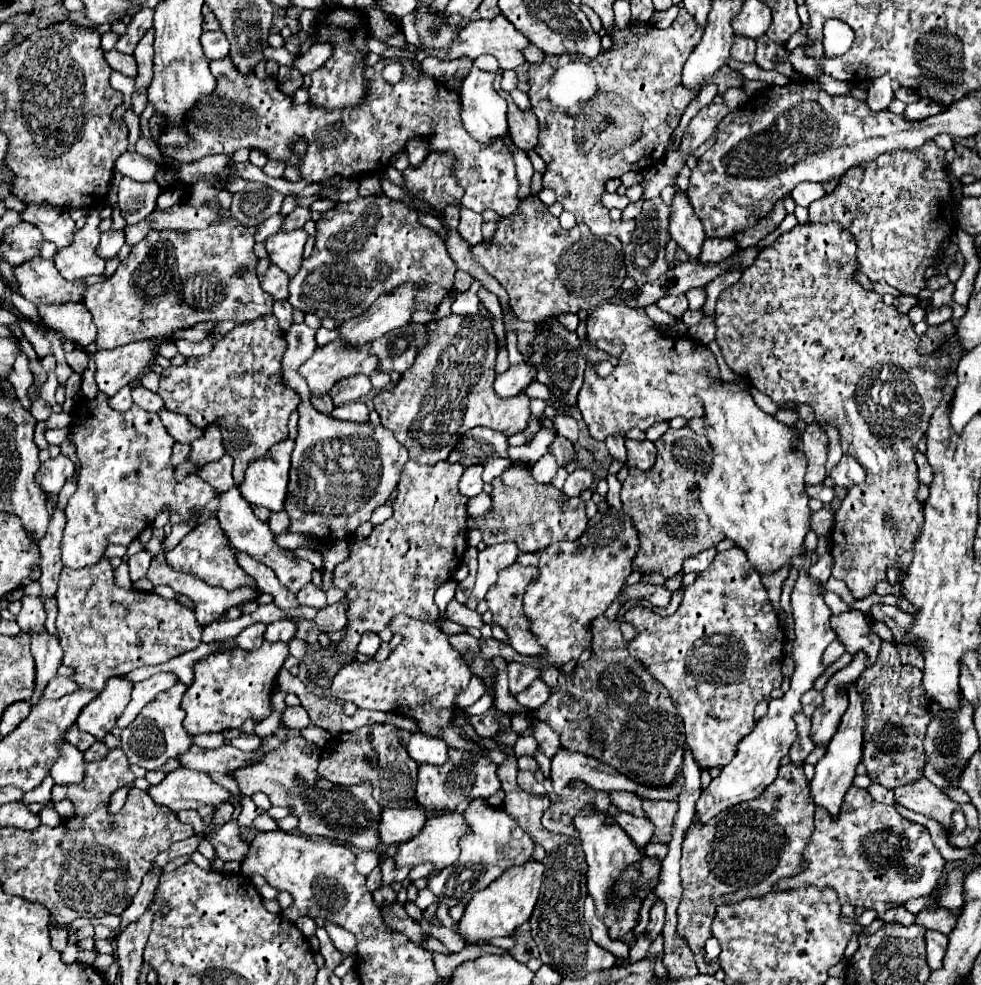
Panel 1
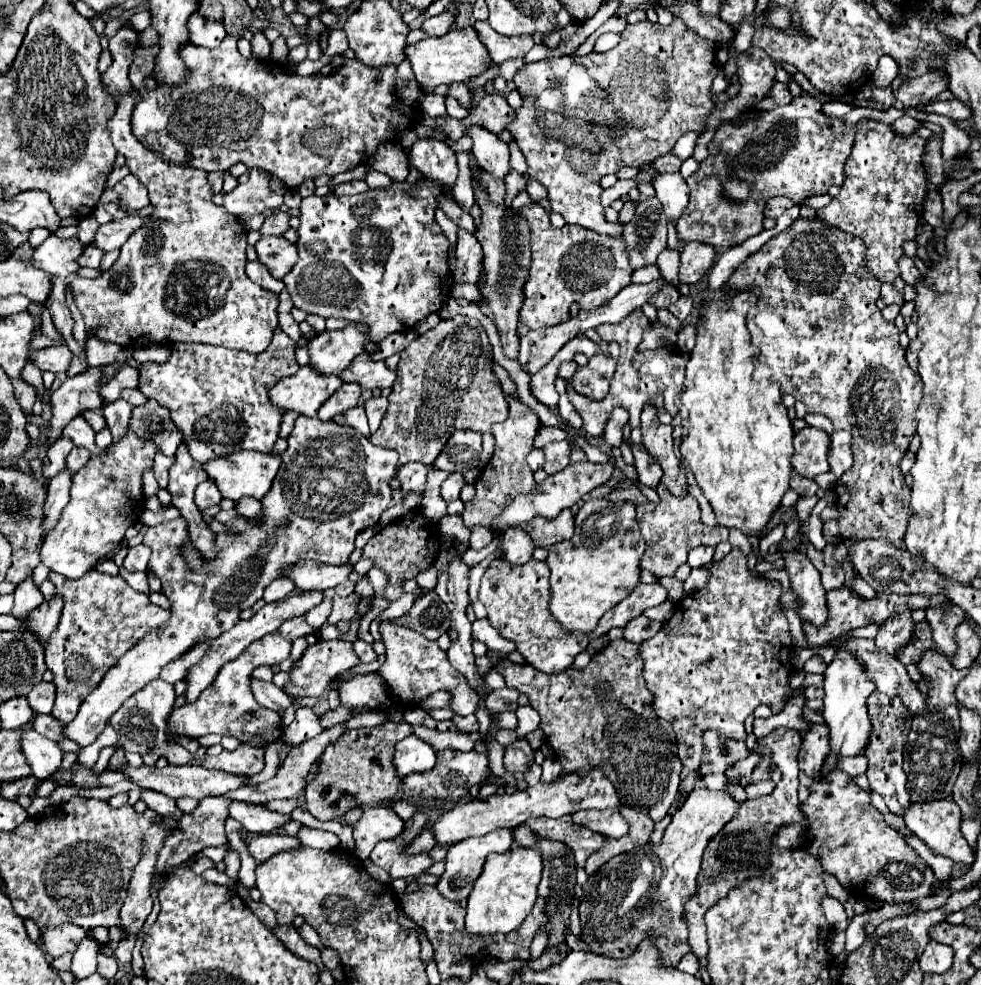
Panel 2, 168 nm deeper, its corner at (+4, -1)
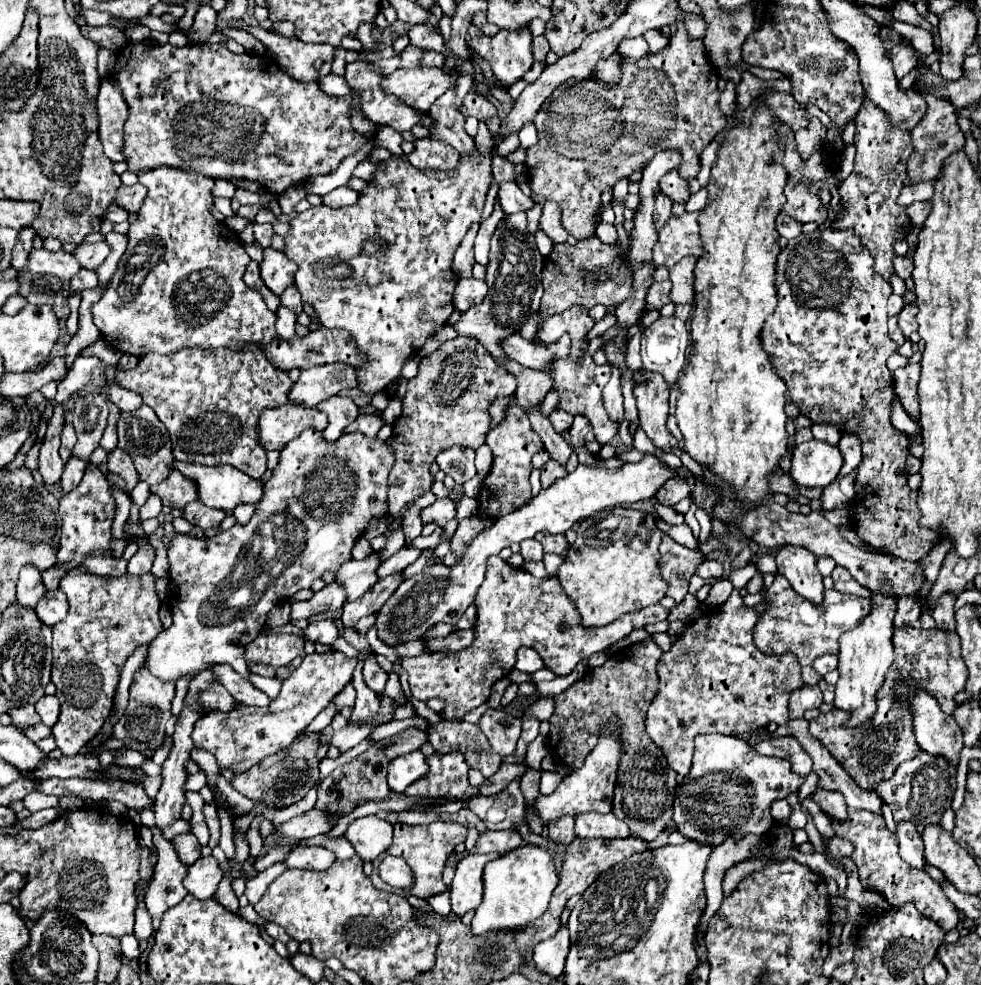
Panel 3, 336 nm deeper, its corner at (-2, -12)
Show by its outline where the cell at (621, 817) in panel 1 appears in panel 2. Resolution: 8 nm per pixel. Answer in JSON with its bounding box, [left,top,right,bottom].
[572,809,628,837]

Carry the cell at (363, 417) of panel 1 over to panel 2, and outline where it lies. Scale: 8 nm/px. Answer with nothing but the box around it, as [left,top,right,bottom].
[332,407,370,435]

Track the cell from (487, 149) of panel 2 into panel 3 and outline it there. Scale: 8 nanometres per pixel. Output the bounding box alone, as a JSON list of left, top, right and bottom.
[498,182,534,212]

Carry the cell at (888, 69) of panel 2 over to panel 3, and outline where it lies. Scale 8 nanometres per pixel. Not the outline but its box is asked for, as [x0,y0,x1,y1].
[890,42,916,80]

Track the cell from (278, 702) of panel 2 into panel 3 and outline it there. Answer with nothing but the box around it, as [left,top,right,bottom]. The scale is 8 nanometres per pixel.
[214,666,272,706]

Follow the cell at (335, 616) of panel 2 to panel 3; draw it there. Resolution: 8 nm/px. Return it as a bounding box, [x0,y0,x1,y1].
[342,574,402,628]

